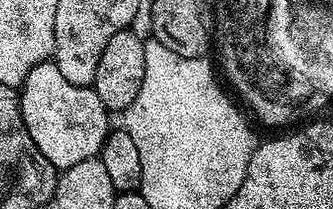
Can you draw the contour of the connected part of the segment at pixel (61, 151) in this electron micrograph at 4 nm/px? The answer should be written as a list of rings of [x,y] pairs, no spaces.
[[[49,60],[30,68],[30,76],[26,76],[23,86],[18,90],[20,96],[20,111],[26,132],[36,145],[36,150],[49,162],[56,171],[62,171],[78,164],[82,160],[90,160],[99,155],[106,136],[110,133],[108,118],[110,111],[98,100],[98,92],[92,86],[70,84],[62,72],[58,72],[55,61]]]

